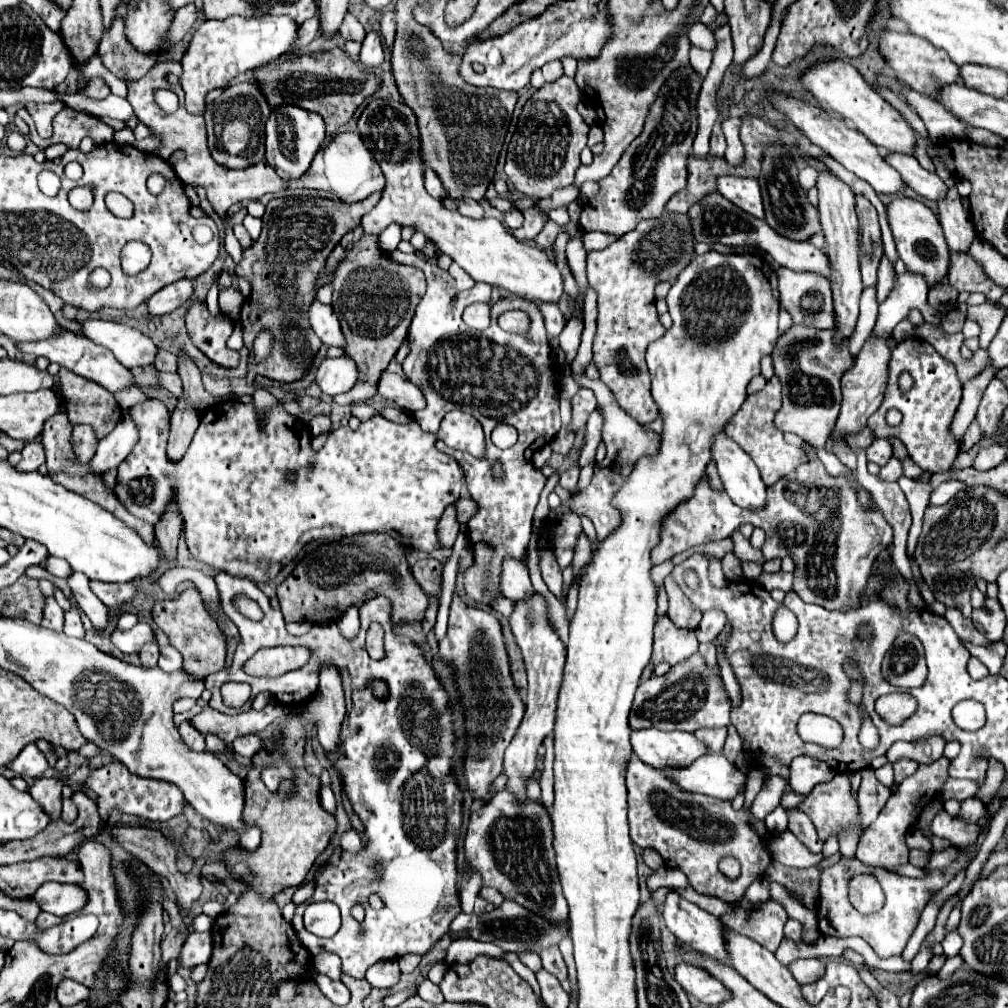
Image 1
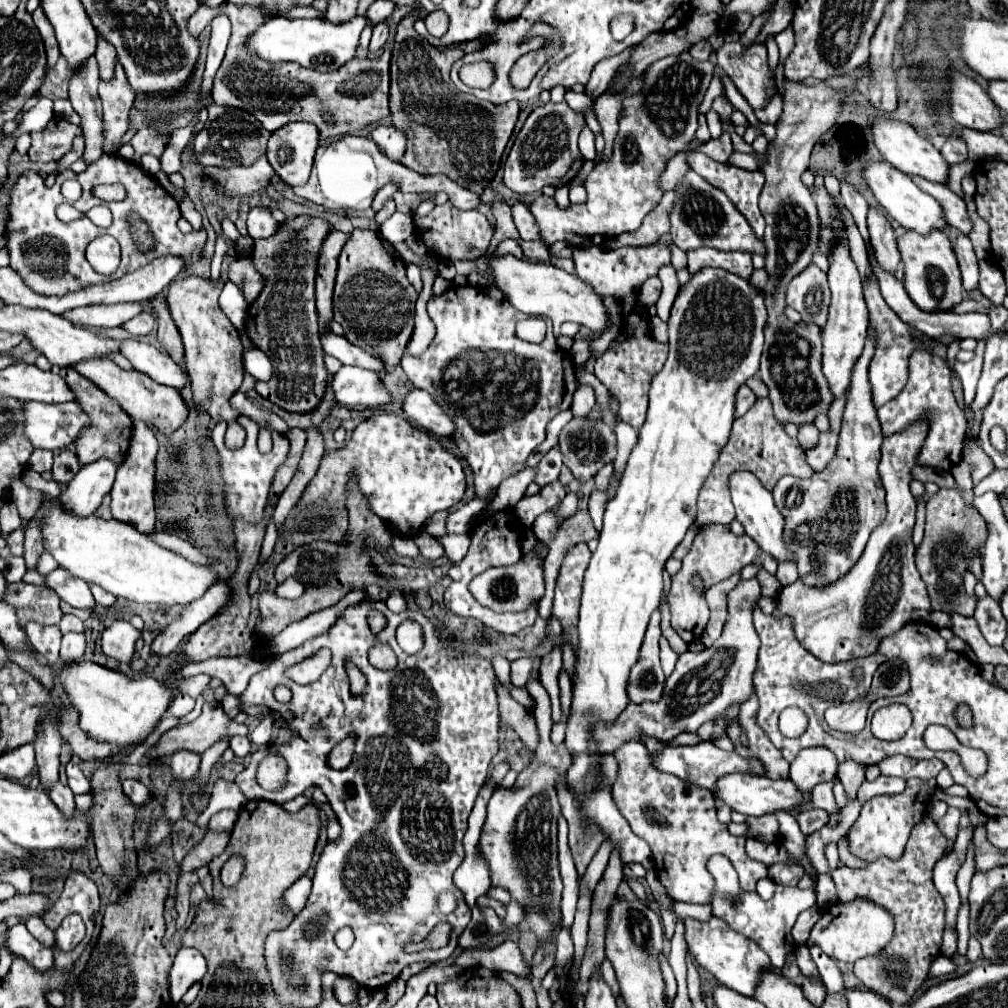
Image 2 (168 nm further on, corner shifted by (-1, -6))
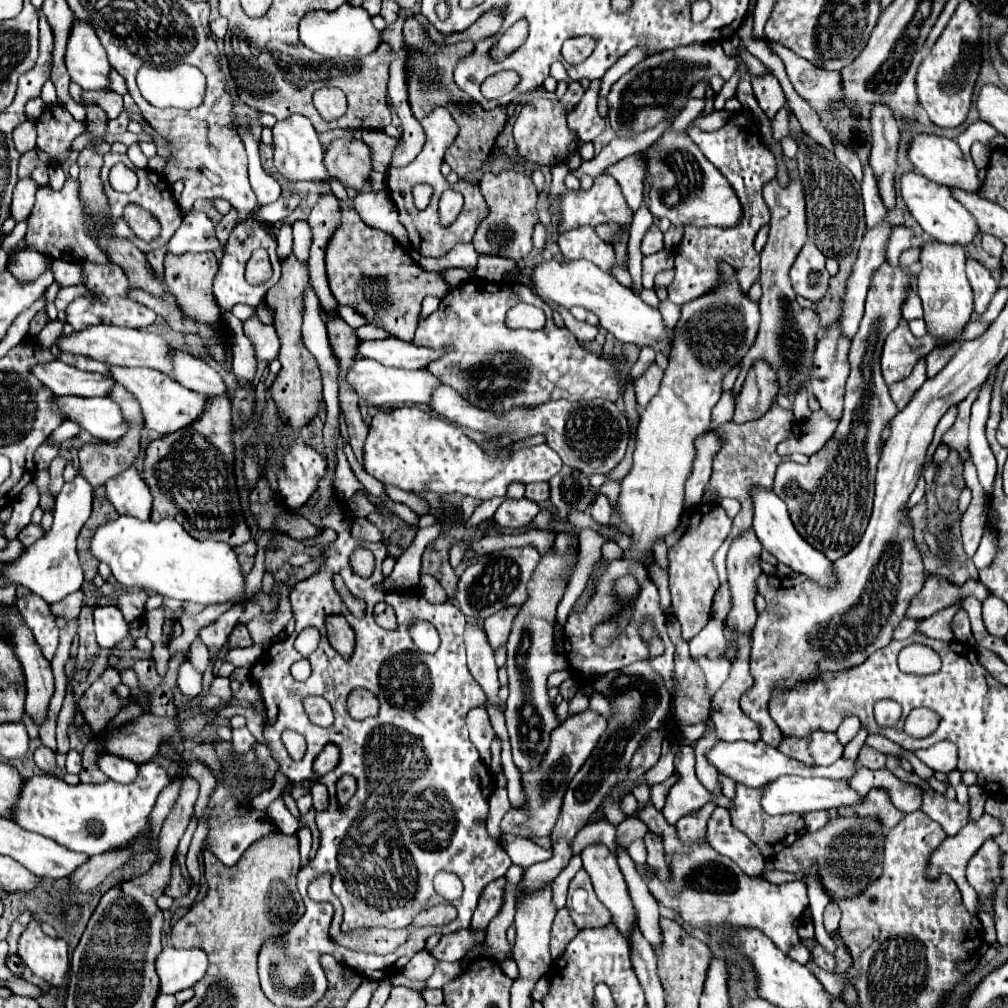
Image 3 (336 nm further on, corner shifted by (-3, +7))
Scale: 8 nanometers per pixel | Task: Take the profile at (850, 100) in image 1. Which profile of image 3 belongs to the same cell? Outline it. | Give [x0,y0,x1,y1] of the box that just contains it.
[908,134,984,192]

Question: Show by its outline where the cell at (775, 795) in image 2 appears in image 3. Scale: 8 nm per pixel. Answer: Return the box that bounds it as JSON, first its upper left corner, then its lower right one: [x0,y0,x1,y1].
[762,776,864,814]

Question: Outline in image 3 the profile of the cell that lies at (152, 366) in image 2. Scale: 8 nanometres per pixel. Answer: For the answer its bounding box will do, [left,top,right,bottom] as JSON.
[174,352,230,396]

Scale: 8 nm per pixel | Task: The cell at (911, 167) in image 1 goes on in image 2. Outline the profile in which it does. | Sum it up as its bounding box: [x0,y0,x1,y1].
[912,177,972,233]

